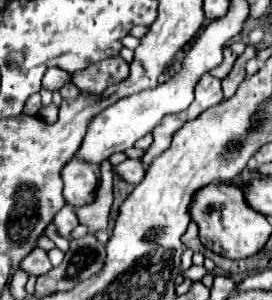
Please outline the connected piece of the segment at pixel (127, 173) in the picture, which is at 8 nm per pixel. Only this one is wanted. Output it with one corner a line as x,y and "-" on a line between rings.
127,158
123,164
119,164
119,166
113,166
113,172
117,174
117,176
121,176
125,182
129,182
129,184
139,184
141,182
141,178
145,176
145,170
147,170
147,166
141,162
141,160
131,160
131,158

